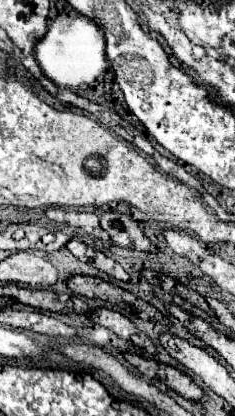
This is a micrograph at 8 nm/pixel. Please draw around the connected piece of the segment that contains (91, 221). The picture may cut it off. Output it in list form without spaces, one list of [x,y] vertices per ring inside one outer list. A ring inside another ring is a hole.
[[[49,208],[47,212],[47,218],[55,220],[55,222],[65,222],[69,226],[75,226],[75,228],[81,228],[85,230],[87,234],[93,234],[95,238],[103,240],[103,242],[109,242],[109,234],[99,226],[99,216],[95,212],[77,212],[77,210],[59,210],[59,208]]]

